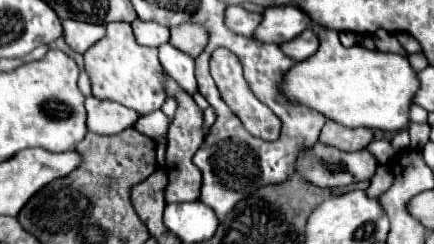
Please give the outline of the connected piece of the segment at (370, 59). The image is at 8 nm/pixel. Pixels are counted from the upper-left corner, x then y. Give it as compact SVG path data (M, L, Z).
M311 22L313 31L320 38L320 47L314 55L298 61L286 71L280 91L290 103L306 105L326 119L344 127L368 127L380 131L404 131L408 129L408 109L414 93L418 91L418 79L408 59L396 53L370 51L360 45L344 47L336 33Z

